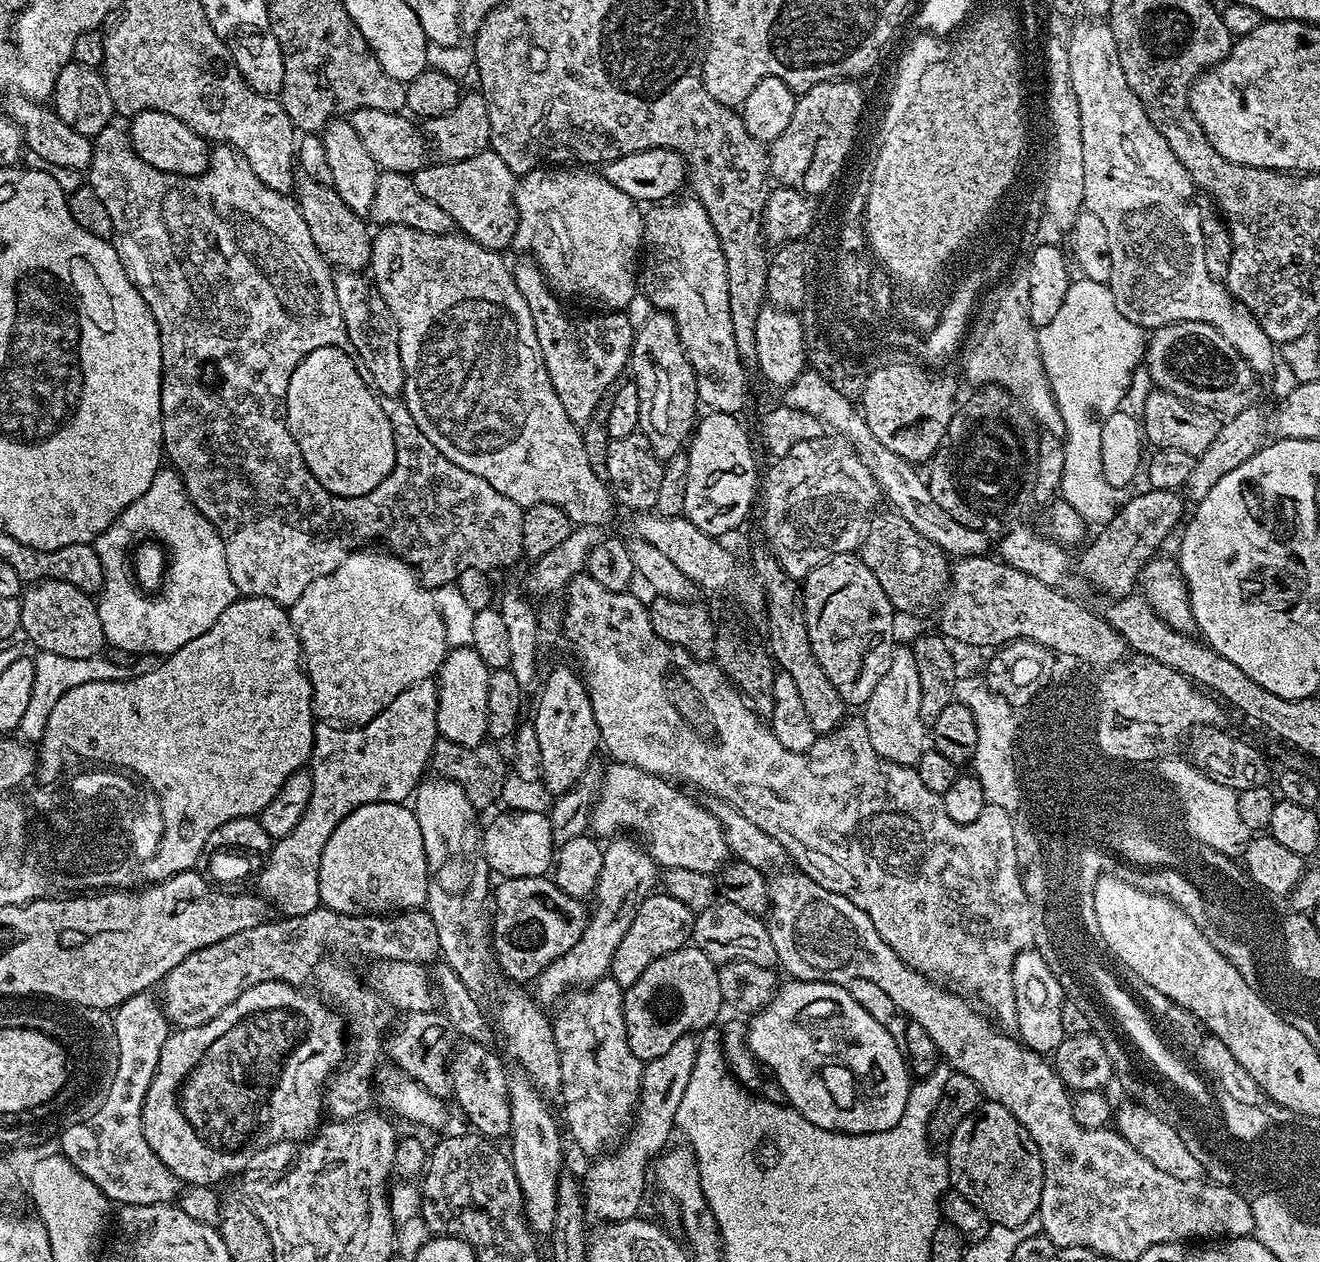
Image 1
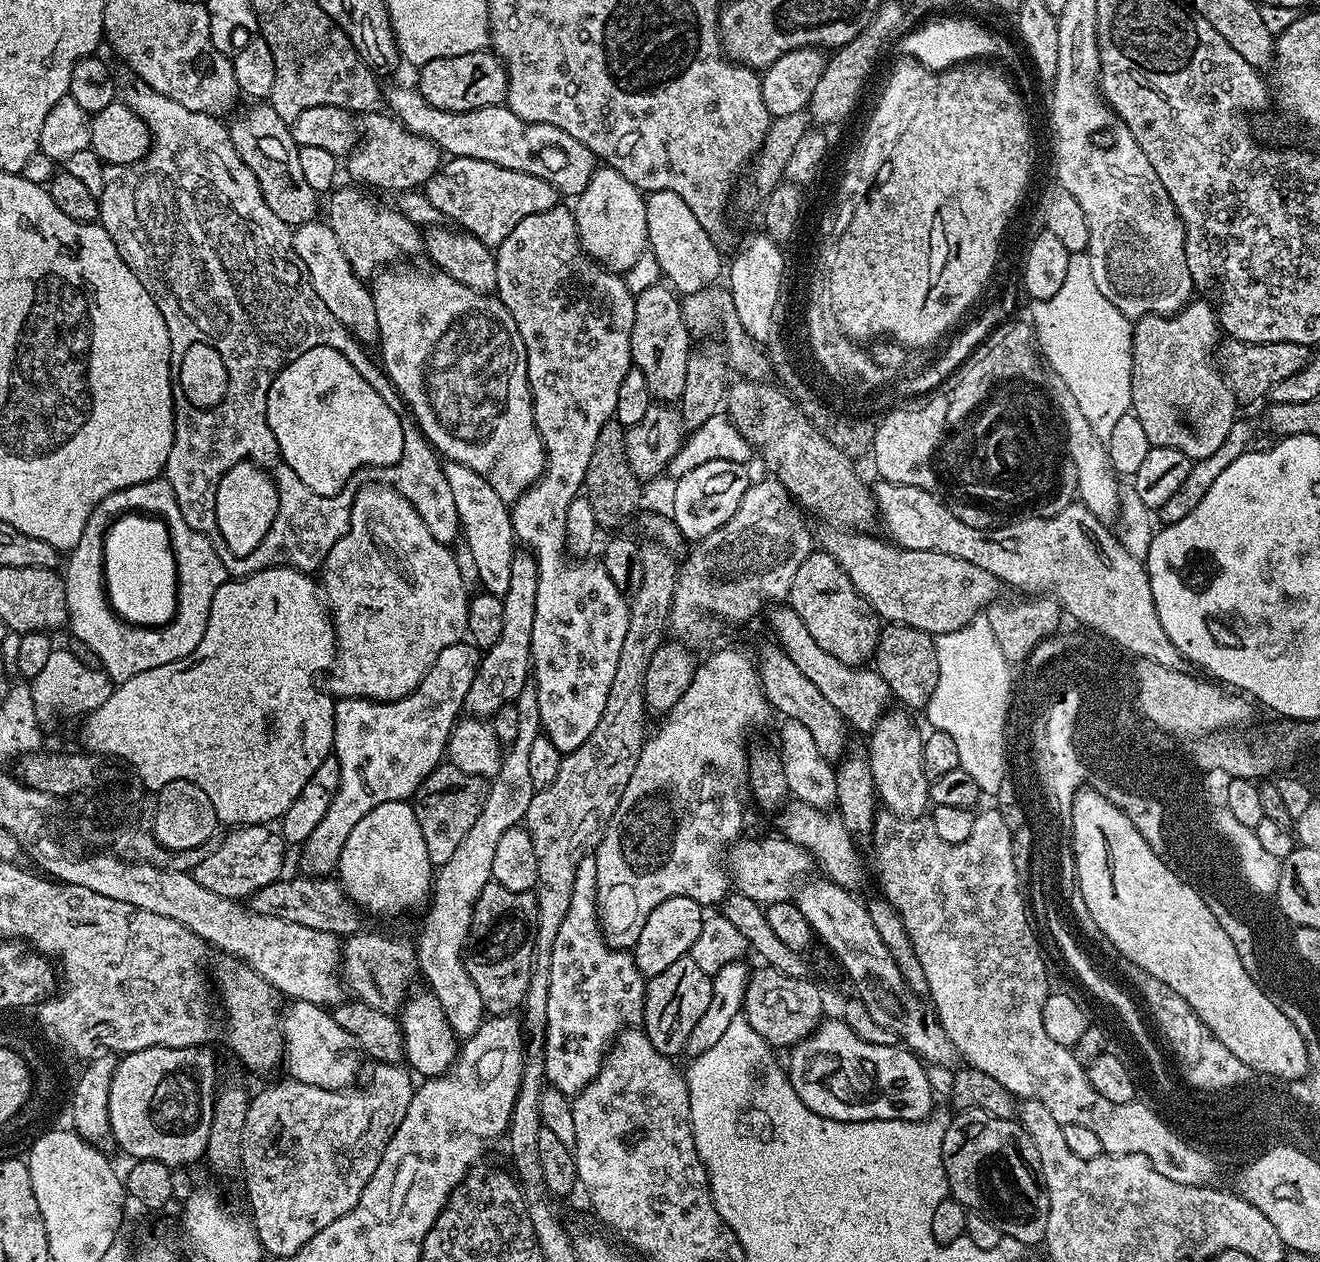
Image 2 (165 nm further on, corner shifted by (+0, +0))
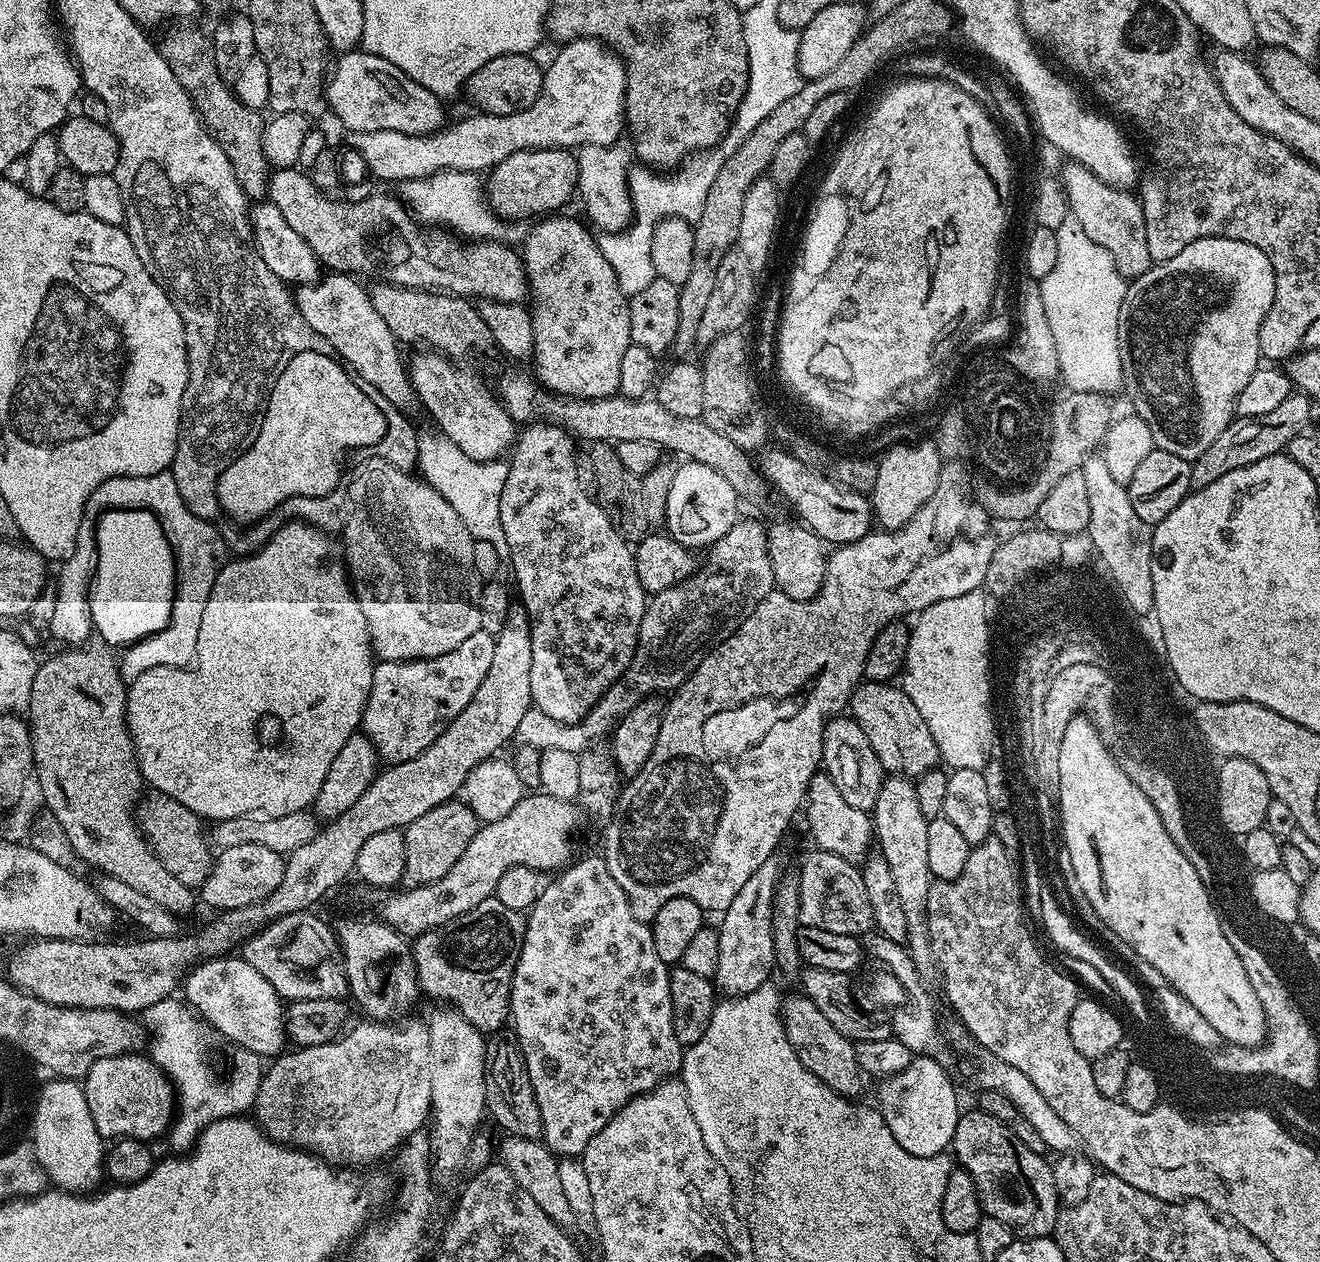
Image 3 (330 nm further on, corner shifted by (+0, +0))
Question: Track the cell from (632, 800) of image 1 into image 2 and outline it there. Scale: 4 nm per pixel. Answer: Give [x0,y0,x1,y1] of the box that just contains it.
[726,834,814,906]

